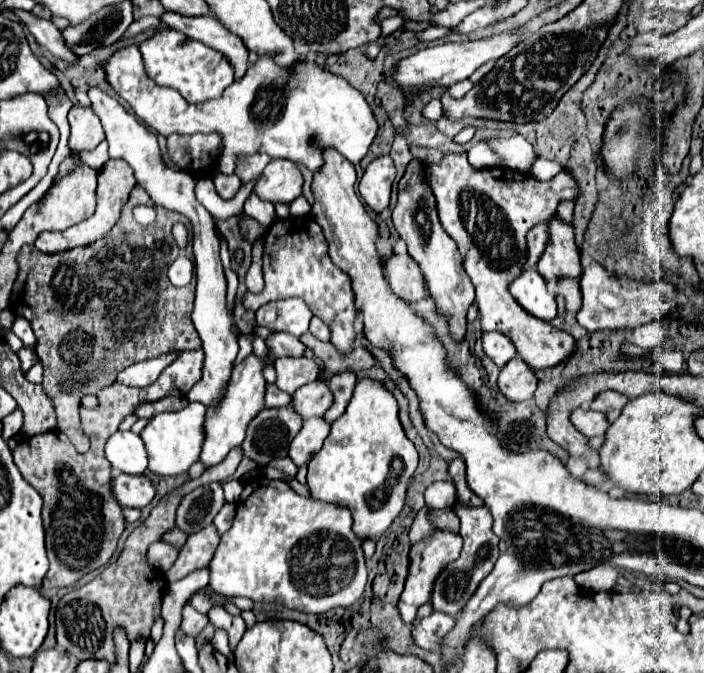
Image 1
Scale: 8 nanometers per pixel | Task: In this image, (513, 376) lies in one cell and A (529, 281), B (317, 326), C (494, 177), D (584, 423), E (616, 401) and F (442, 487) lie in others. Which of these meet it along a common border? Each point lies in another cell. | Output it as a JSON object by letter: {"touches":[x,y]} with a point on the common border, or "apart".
{"A":"apart","B":"apart","C":{"touches":[526,363]},"D":"apart","E":"apart","F":"apart"}

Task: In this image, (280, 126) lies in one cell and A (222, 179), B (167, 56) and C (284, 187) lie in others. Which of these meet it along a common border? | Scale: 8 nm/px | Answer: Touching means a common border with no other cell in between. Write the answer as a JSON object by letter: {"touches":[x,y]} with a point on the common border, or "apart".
{"A":{"touches":[224,172]},"B":{"touches":[174,88]},"C":{"touches":[286,158]}}

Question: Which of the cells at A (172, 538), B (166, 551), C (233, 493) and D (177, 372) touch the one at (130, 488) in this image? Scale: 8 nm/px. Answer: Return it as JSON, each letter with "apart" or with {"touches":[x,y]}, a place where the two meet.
{"A":"apart","B":"apart","C":"apart","D":{"touches":[112,494]}}

